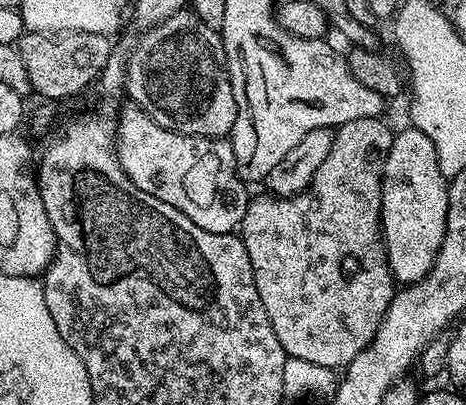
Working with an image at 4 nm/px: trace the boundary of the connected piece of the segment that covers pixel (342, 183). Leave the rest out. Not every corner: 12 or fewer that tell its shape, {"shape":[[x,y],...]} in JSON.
{"shape":[[352,124],[241,237],[288,358],[334,372],[397,289],[393,130]]}

